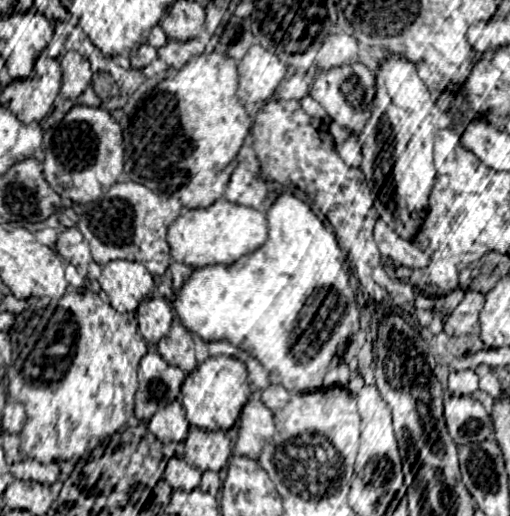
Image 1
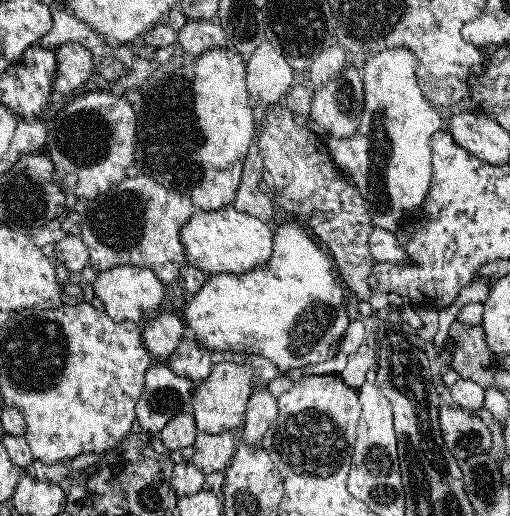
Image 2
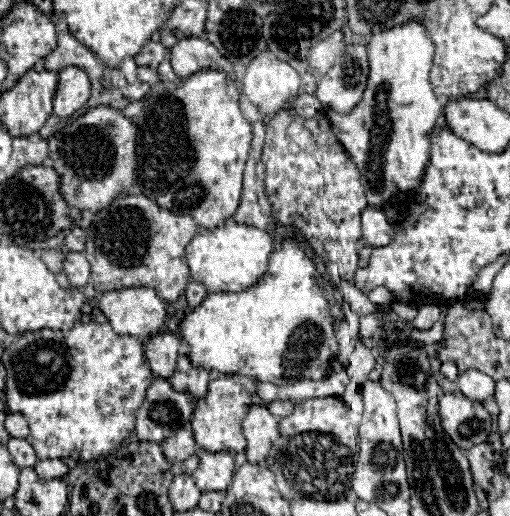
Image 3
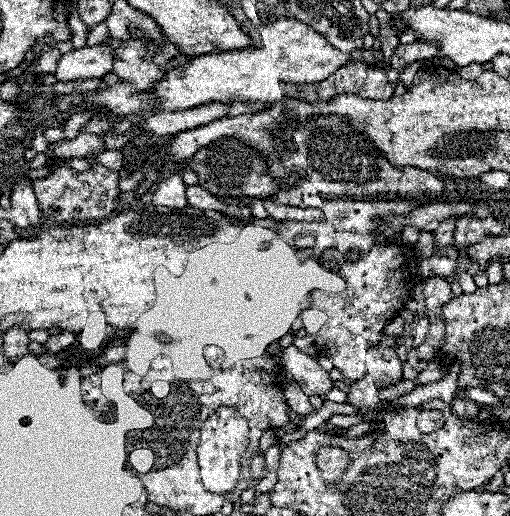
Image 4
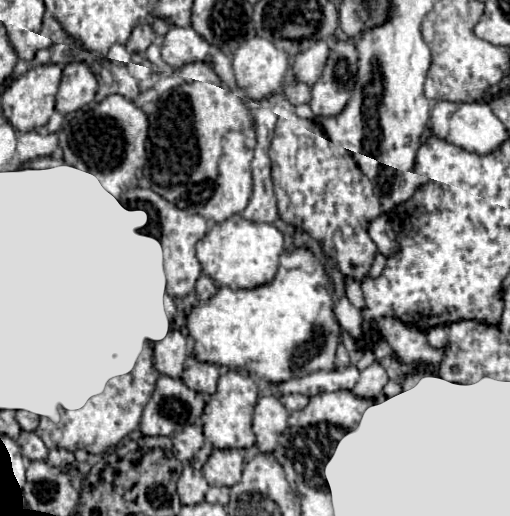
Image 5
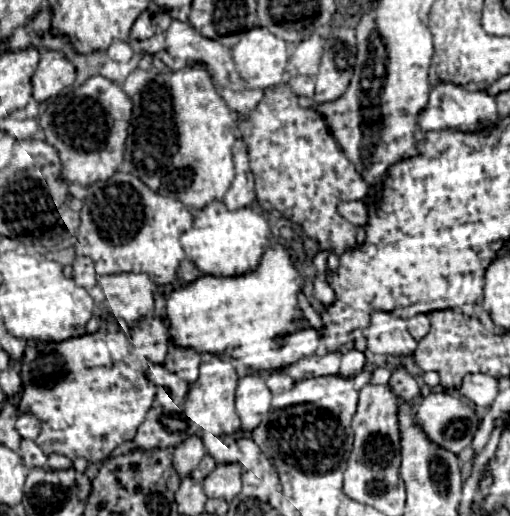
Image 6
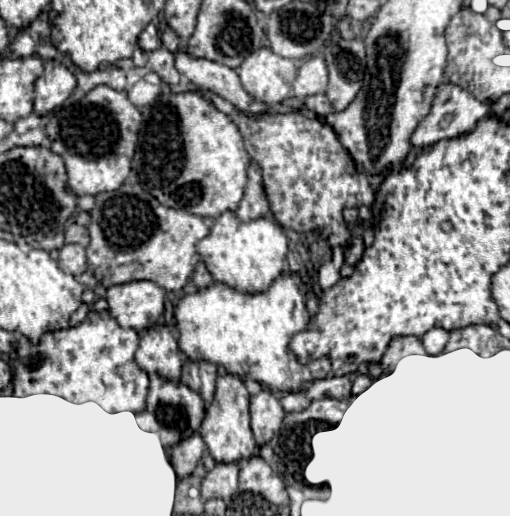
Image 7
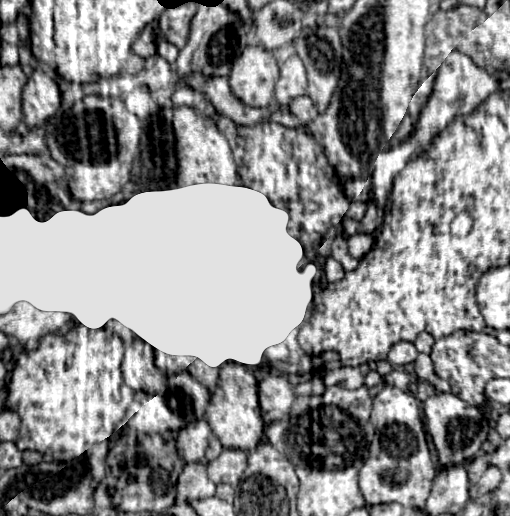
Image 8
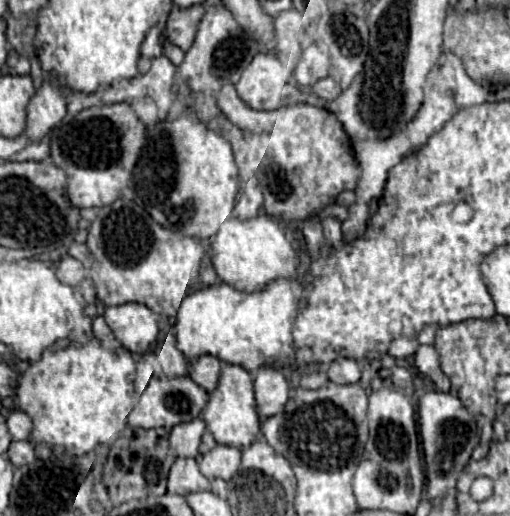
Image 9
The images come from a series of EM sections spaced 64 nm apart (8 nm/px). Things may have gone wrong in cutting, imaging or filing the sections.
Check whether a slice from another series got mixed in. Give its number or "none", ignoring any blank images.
4

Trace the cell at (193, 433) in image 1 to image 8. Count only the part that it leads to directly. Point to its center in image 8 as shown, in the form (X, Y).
(232, 465)

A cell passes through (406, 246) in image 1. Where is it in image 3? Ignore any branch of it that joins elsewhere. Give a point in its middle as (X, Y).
(377, 233)

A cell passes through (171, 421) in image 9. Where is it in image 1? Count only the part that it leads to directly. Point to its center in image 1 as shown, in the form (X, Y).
(158, 383)

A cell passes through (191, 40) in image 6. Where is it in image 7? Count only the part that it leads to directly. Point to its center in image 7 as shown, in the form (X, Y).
(211, 76)

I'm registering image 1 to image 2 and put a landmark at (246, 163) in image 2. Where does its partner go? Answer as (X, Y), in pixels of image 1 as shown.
(238, 159)

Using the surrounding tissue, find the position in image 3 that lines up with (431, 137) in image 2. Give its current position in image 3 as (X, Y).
(433, 127)

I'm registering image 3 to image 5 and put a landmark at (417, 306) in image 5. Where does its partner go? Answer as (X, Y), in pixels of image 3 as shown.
(405, 291)

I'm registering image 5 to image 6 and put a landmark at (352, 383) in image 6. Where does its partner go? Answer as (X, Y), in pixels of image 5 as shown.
(371, 400)

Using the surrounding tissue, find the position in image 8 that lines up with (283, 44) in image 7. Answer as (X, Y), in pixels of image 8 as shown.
(267, 41)

